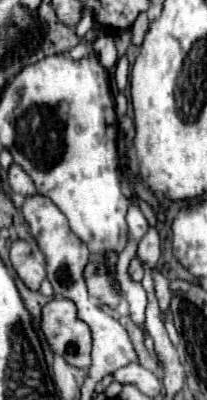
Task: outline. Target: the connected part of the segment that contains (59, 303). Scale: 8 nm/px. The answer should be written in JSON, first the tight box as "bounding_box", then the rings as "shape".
{"bounding_box":[42,298,92,368],"shape":[[[54,298],[42,308],[42,330],[52,352],[62,354],[76,368],[90,366],[92,332],[76,314],[76,304],[68,298]]]}

